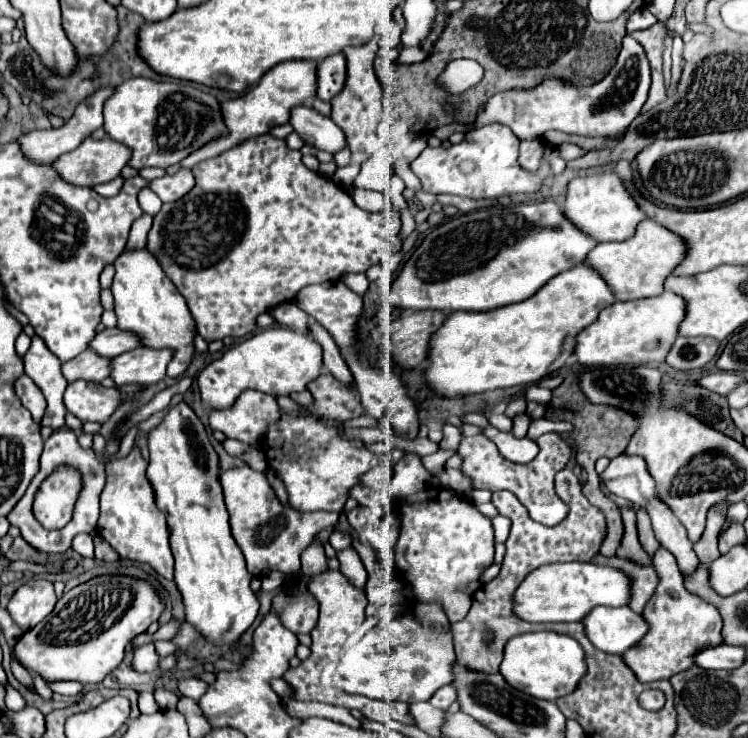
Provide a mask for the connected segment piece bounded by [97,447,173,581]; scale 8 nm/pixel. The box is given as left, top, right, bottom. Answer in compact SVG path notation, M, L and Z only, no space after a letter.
M133 447L133 451L125 459L115 459L107 463L107 481L101 491L101 517L97 533L119 553L121 559L151 565L161 577L173 581L169 527L165 515L155 503L155 491L145 471L147 461L141 457L137 447Z

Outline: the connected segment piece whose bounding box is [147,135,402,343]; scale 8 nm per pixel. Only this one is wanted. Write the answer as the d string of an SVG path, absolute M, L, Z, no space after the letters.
M259 135L257 139L247 139L245 143L221 153L215 159L203 161L197 167L191 169L197 185L179 201L175 203L165 203L161 207L161 211L153 217L153 227L149 231L149 239L147 239L147 251L159 261L159 265L163 267L165 275L173 281L173 285L177 287L177 291L187 299L187 305L193 313L193 319L197 321L197 331L199 335L211 343L211 341L219 341L223 337L245 337L249 333L253 333L257 329L257 317L285 301L293 301L295 295L313 283L325 283L331 279L339 279L345 273L359 273L359 271L367 271L371 265L379 263L381 253L388 249L389 251L398 252L401 250L401 241L399 241L399 229L401 229L401 219L399 213L393 211L381 211L381 213L369 213L359 209L351 195L341 189L333 179L323 177L311 169L307 169L301 161L301 153L293 151L287 147L285 139L277 139L273 135Z

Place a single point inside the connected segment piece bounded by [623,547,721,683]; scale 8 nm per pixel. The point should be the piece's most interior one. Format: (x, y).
(680, 624)

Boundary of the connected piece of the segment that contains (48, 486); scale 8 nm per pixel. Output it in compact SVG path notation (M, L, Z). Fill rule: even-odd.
M57 469L37 491L37 499L33 503L33 513L37 521L45 529L61 529L71 519L79 487L81 479L75 469Z

